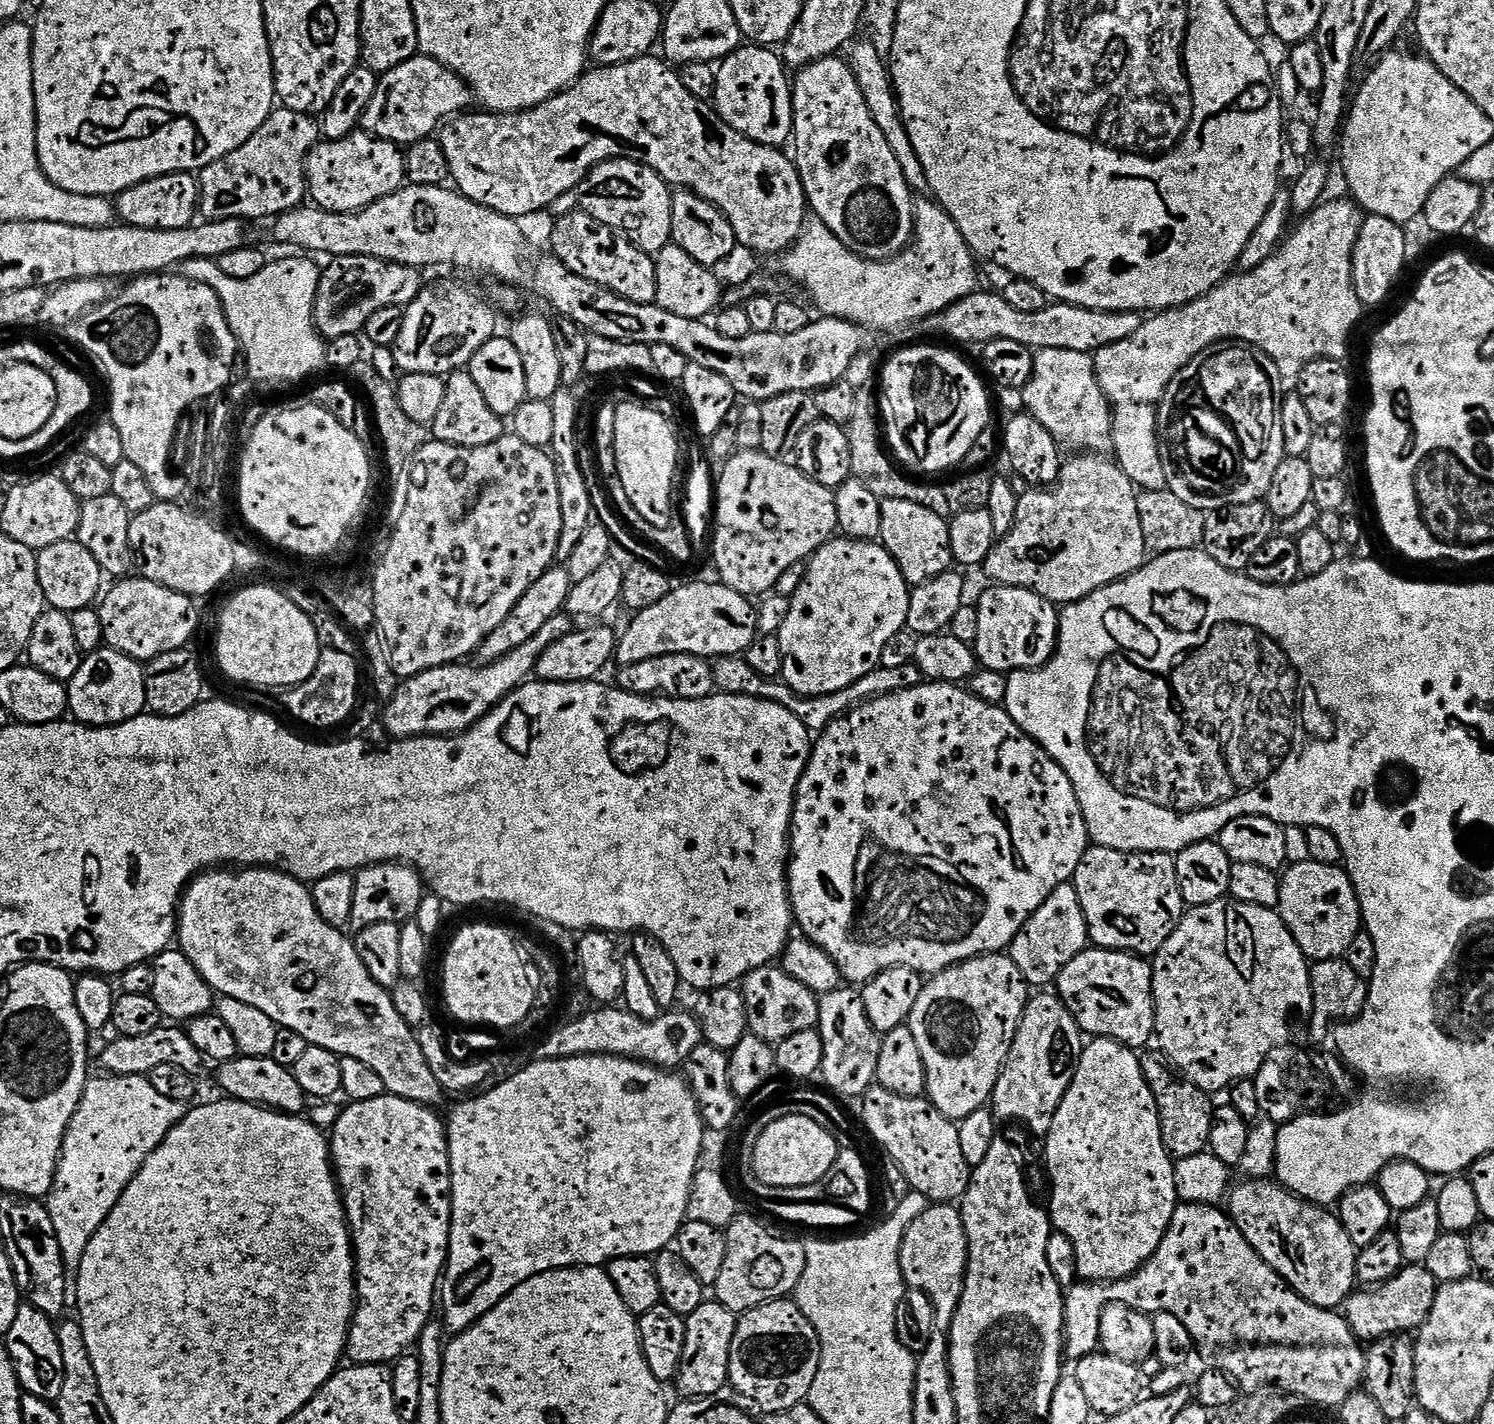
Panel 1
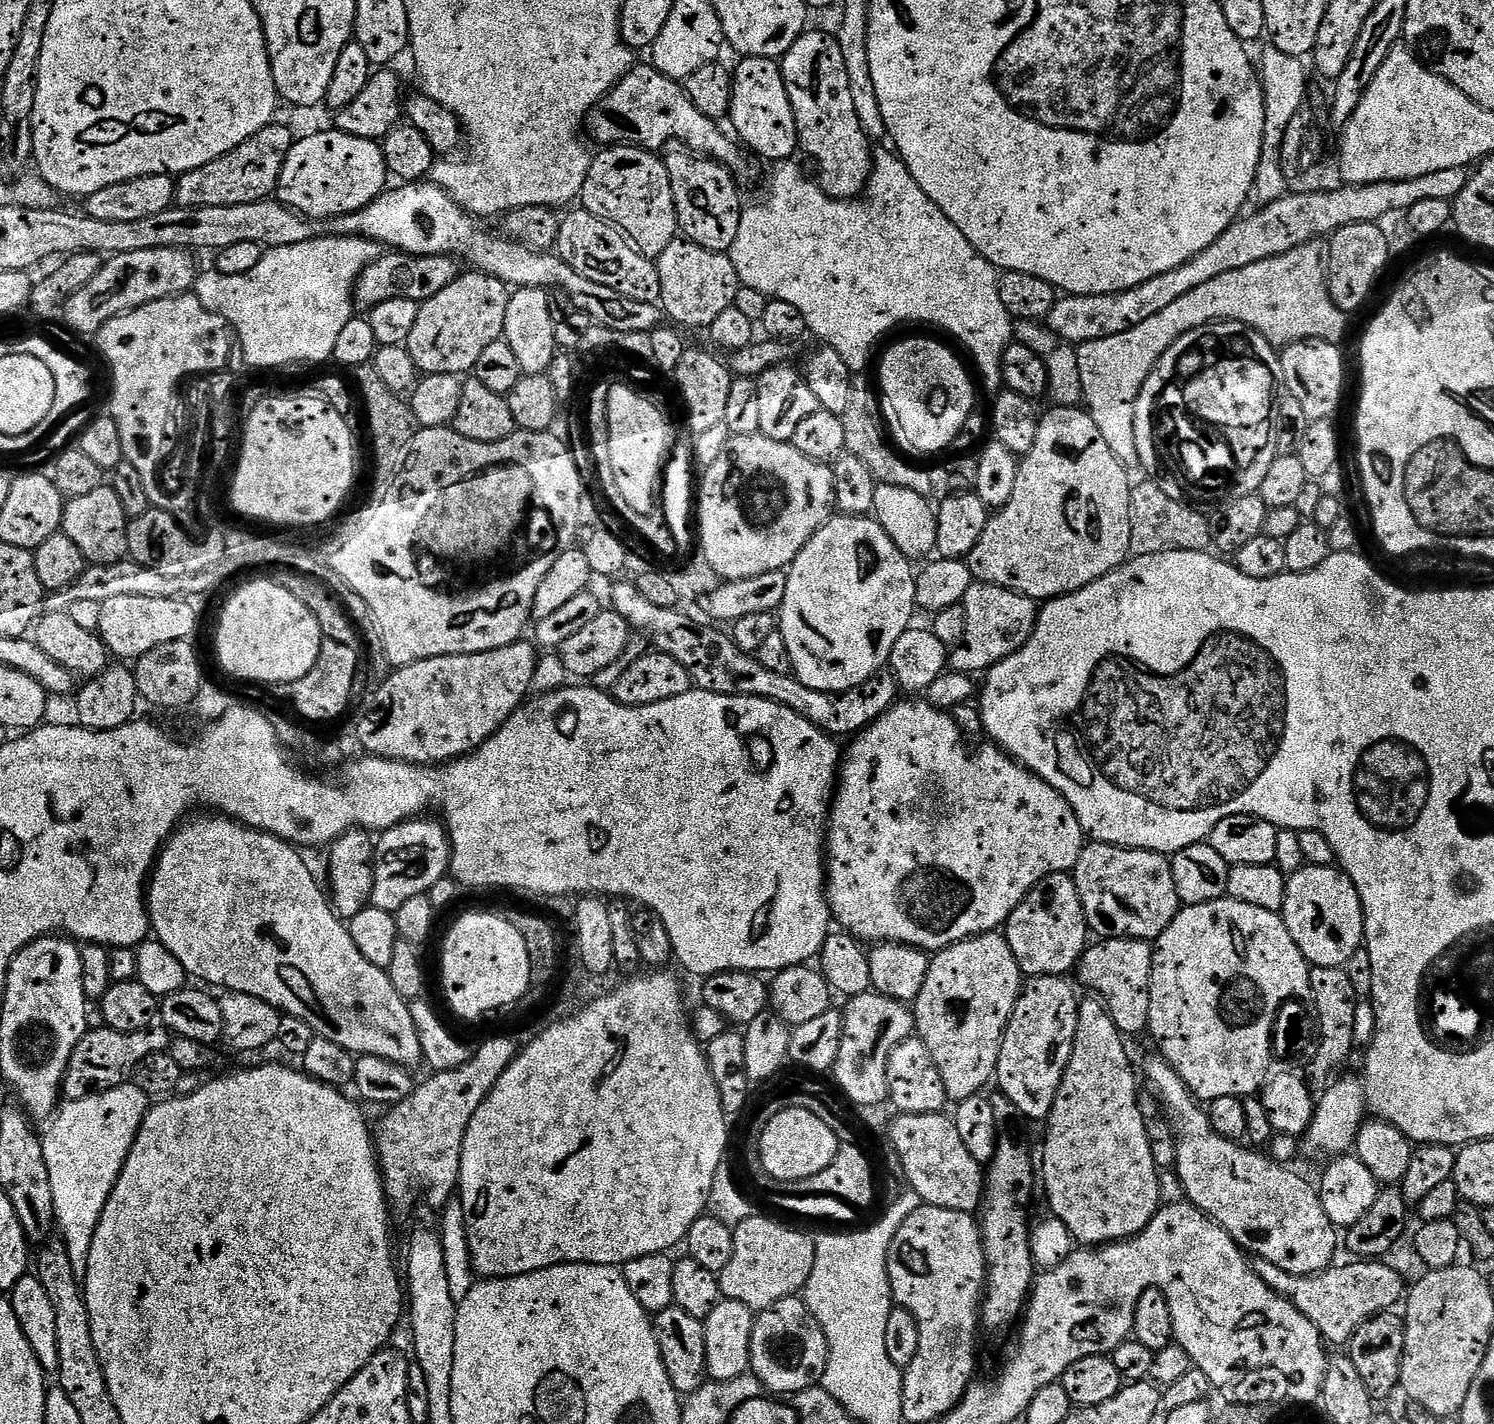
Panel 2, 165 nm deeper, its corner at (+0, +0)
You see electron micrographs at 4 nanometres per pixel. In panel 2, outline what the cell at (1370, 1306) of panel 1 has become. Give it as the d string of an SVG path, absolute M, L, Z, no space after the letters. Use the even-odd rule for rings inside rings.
M1259 1258L1252 1260L1252 1269L1278 1295L1286 1297L1320 1331L1320 1337L1329 1345L1347 1345L1357 1330L1372 1316L1395 1309L1395 1304L1405 1299L1406 1284L1388 1262L1369 1259L1367 1262L1350 1262L1341 1268L1332 1266L1315 1276L1295 1276L1278 1270L1274 1262Z

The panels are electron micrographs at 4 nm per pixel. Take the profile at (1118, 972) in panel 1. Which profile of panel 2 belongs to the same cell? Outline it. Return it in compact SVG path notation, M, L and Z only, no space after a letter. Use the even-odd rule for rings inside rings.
M1105 940L1085 948L1080 958L1080 980L1108 1007L1110 1018L1125 1037L1131 1038L1148 1027L1150 1014L1150 978L1153 945L1146 940Z

